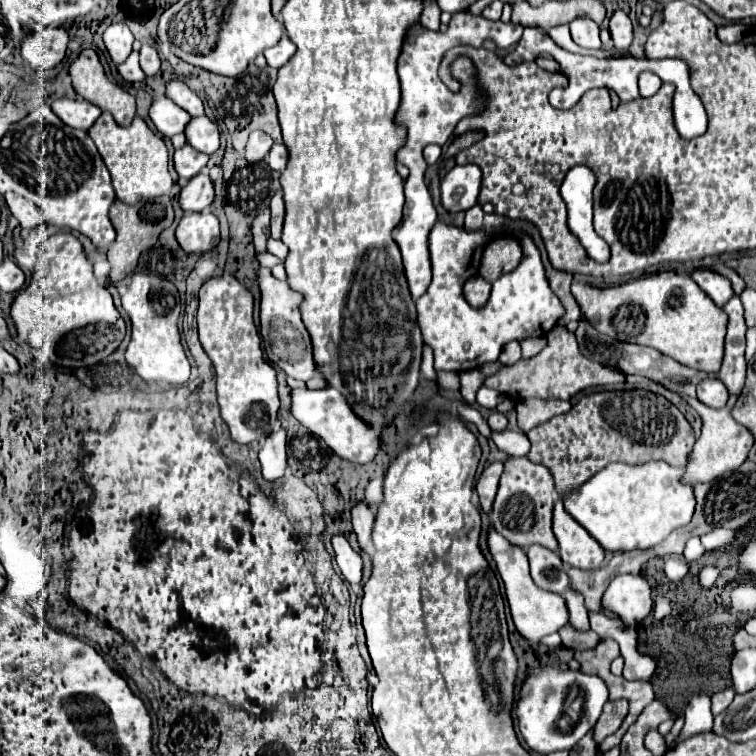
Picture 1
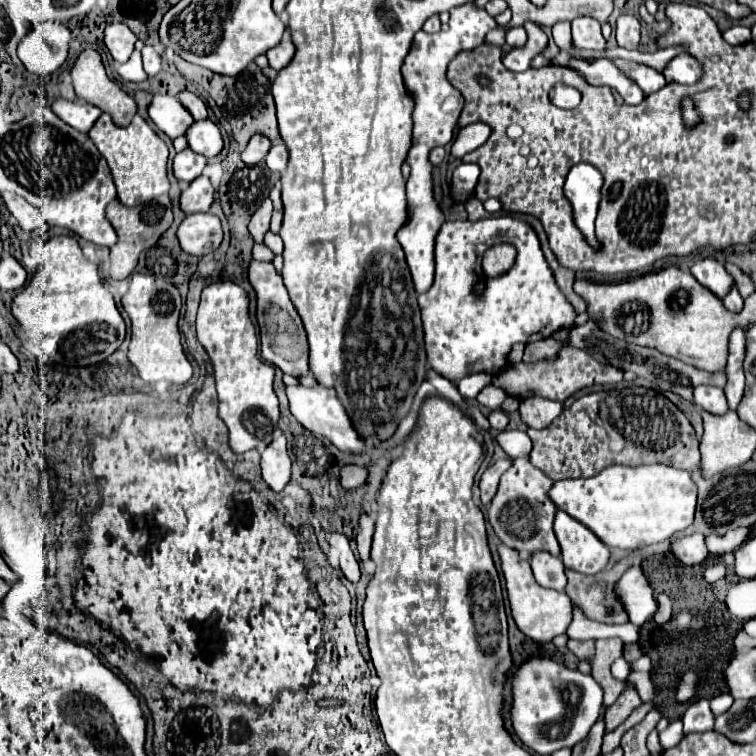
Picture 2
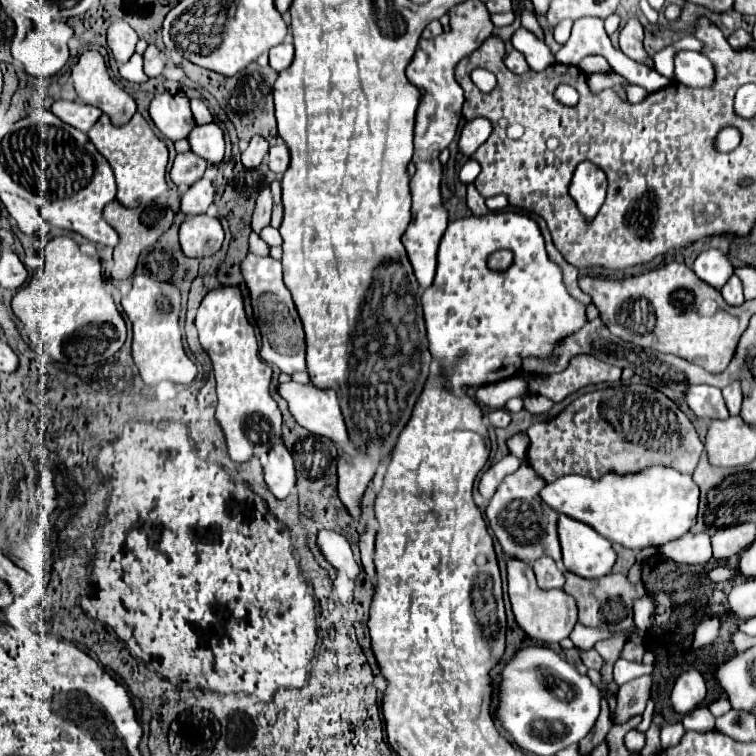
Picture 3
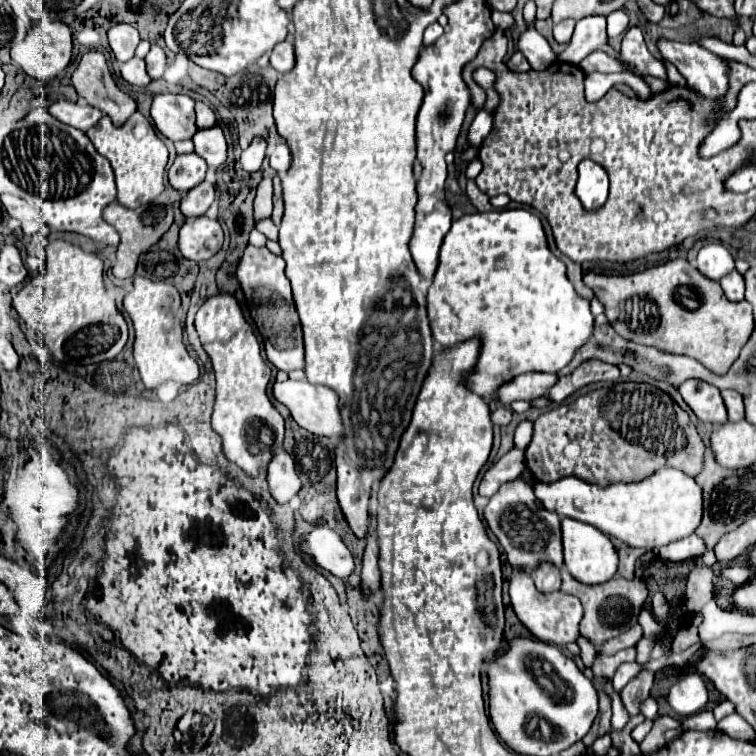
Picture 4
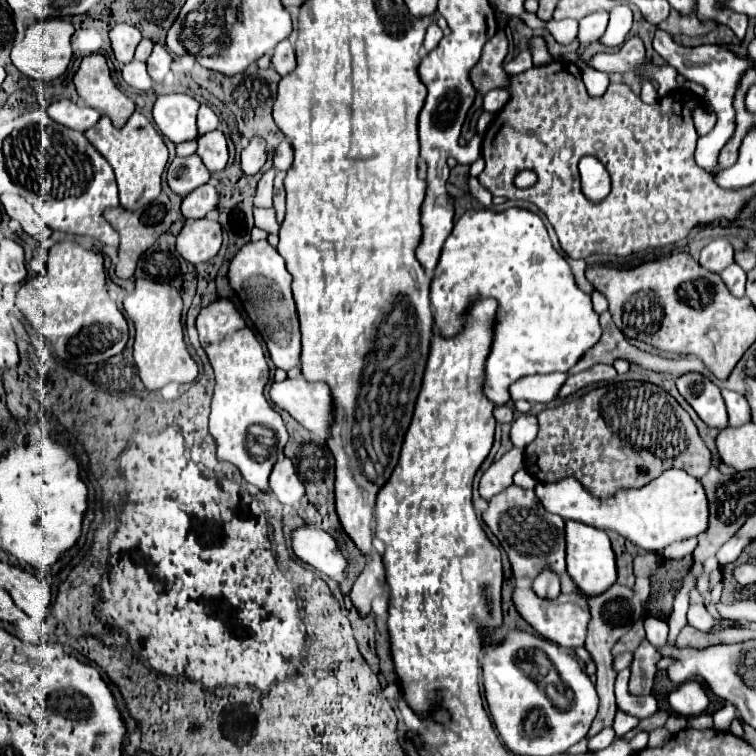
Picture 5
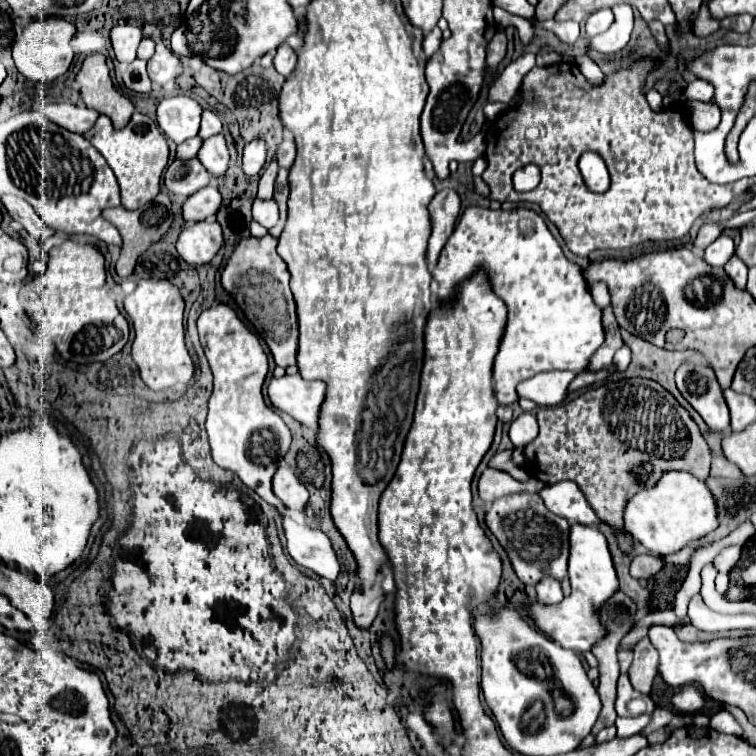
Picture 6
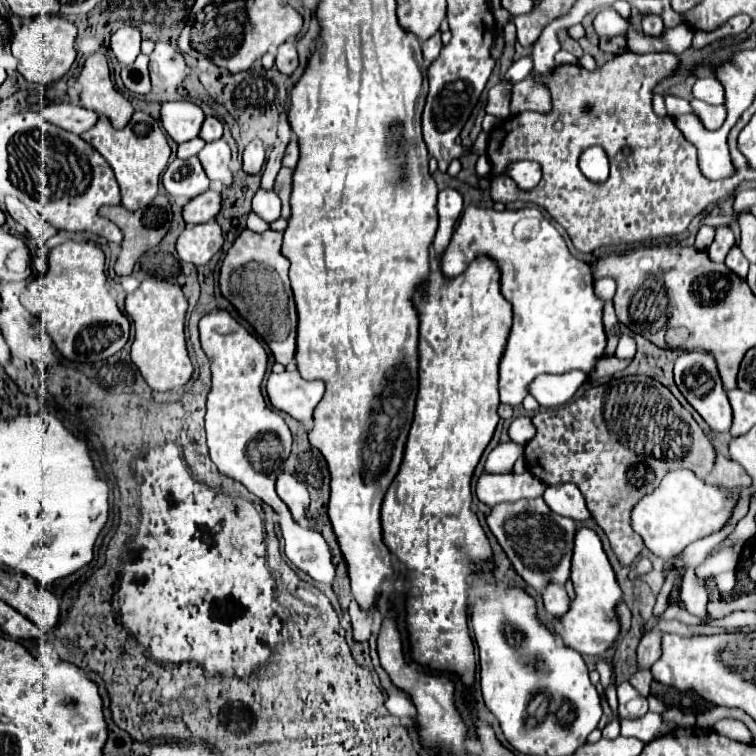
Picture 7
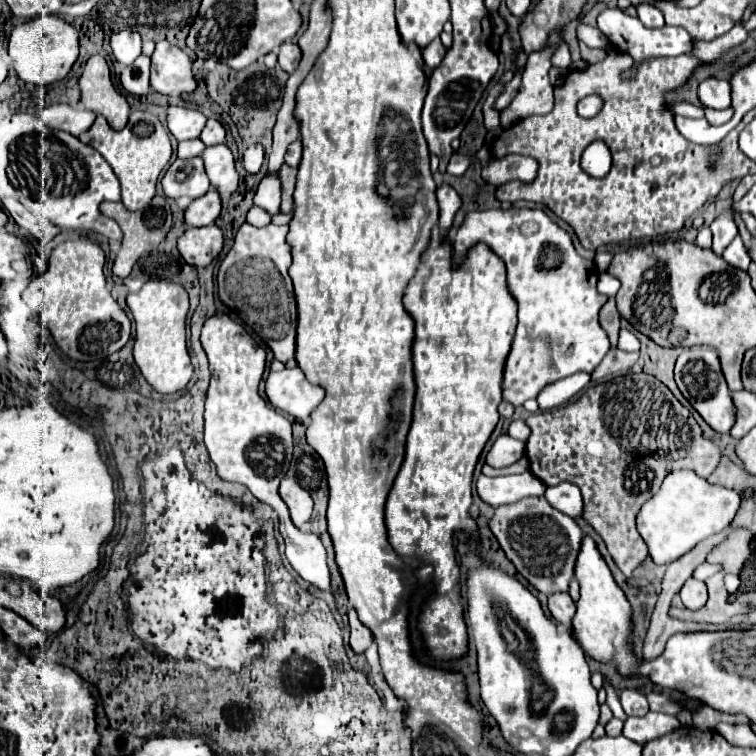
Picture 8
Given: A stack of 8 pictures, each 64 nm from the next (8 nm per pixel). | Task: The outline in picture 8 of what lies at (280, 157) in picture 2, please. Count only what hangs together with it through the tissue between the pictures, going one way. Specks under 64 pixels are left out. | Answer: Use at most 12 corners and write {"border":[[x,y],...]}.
{"border":[[294,140],[286,152],[286,164],[298,166],[302,140]]}

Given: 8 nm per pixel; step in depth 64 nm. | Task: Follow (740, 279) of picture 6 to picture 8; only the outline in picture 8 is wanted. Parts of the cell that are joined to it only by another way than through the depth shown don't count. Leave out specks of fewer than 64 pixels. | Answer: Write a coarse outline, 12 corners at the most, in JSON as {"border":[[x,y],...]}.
{"border":[[740,236],[730,242],[722,258],[748,270],[750,256]]}

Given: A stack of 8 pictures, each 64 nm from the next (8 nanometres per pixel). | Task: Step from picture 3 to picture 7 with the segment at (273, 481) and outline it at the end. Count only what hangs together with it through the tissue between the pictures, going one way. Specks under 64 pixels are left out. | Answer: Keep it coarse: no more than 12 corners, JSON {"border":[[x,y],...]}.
{"border":[[284,472],[276,492],[298,522],[306,516],[310,496],[304,484]]}

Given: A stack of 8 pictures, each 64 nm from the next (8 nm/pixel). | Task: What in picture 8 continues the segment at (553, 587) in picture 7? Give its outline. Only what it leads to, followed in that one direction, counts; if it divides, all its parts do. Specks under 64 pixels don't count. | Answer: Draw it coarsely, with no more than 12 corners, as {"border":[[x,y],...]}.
{"border":[[570,594],[548,596],[554,620],[572,630],[576,604]]}

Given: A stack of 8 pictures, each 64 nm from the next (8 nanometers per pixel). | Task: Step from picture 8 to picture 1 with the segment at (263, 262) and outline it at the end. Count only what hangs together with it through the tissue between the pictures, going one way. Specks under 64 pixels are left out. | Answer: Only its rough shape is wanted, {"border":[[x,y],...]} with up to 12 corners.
{"border":[[260,266],[260,336],[292,378],[316,374],[302,296]]}

